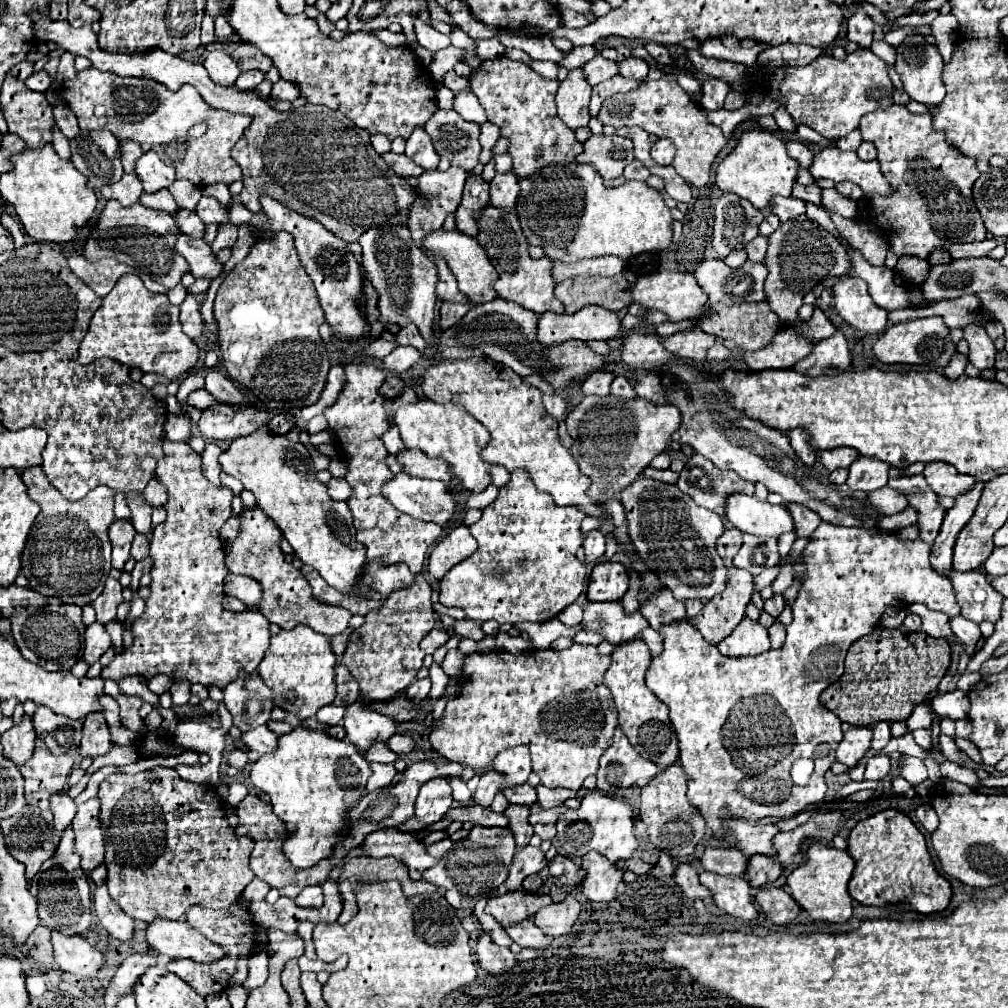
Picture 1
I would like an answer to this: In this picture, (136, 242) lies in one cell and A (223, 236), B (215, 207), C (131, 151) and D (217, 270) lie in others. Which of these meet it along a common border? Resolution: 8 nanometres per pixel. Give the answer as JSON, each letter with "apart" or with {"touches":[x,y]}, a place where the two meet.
{"A":"apart","B":"apart","C":"apart","D":{"touches":[175,246]}}

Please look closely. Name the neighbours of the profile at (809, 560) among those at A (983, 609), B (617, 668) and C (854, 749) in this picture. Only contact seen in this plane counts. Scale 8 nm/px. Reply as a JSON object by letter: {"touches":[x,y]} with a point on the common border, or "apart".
{"A":{"touches":[955,595]},"B":{"touches":[665,705]},"C":{"touches":[838,745]}}

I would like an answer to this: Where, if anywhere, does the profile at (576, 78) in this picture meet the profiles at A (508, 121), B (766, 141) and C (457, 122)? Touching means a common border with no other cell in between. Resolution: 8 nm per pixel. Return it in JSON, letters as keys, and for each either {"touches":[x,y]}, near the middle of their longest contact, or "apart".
{"A":{"touches":[557,111]},"B":"apart","C":"apart"}

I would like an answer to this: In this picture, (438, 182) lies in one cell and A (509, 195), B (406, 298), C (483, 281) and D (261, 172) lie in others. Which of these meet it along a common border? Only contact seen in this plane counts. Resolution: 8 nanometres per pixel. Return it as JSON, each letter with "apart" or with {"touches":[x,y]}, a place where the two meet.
{"A":"apart","B":{"touches":[412,238]},"C":{"touches":[428,234]},"D":{"touches":[411,206]}}

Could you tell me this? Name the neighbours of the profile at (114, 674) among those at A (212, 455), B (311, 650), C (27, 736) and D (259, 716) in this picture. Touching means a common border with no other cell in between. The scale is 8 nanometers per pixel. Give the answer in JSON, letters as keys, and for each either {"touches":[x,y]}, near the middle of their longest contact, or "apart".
{"A":{"touches":[204,475]},"B":{"touches":[264,655]},"C":"apart","D":{"touches":[238,677]}}

